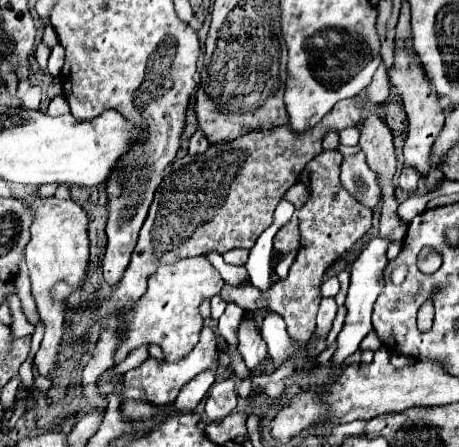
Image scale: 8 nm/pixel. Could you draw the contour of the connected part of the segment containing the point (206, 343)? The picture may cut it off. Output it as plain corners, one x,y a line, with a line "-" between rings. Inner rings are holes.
203,327
201,329
201,339
199,343
195,345
195,349
191,351
191,355
187,355
183,361
179,363
165,363
165,361
157,361
155,357
149,357
145,359
139,367
127,371
125,375
129,375
129,381
127,381
127,387
141,387
145,389
145,397
150,402
157,406
168,405
175,401
177,393
181,391
181,387
191,381
197,373
201,371
207,371
207,369
217,369
215,365
215,353
217,353
217,341
215,341
215,333
209,329
209,327

